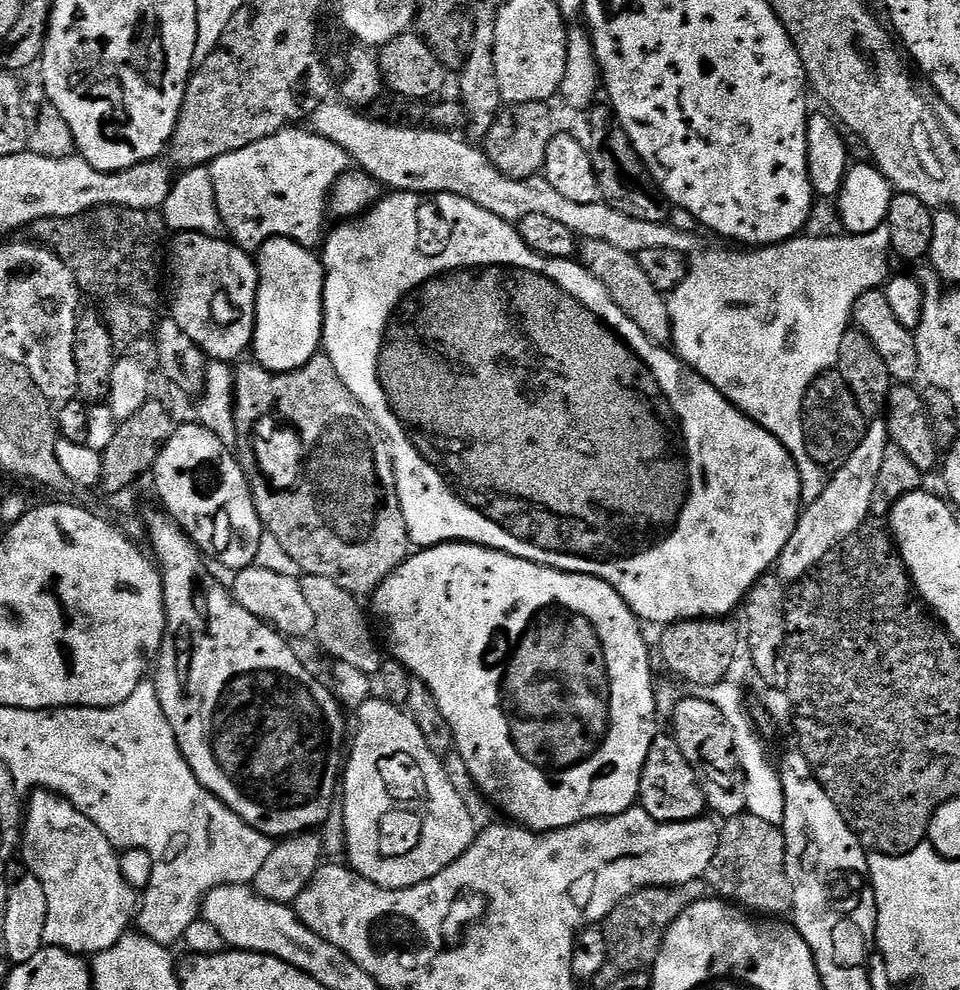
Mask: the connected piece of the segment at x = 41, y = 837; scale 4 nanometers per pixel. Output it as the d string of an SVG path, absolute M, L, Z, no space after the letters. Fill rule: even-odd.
M36 790L31 793L32 801L26 804L26 819L22 824L22 849L24 864L31 875L44 885L48 892L48 913L44 942L50 948L64 948L78 956L91 958L97 952L110 950L133 927L134 917L138 912L138 896L132 893L124 872L120 869L117 849L90 822L88 812L81 810L75 803L63 796L47 790Z

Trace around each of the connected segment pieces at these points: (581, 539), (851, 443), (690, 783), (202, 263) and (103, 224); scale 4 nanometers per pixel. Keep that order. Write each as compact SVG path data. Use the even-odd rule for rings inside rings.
M393 191L393 192L392 192L392 193L391 193L391 194L388 194L388 195L385 195L385 196L384 196L384 197L383 197L383 198L381 198L381 199L379 199L379 200L377 200L377 201L376 201L376 203L375 203L375 204L373 204L373 205L372 205L372 207L371 207L371 208L369 208L369 209L368 209L368 211L367 211L367 212L365 212L365 213L364 213L364 215L362 215L362 216L357 216L357 217L355 217L355 218L352 218L352 219L349 219L349 220L348 220L348 221L347 221L347 222L340 222L340 223L337 223L337 224L340 224L340 225L338 225L338 226L337 226L337 228L336 228L336 229L334 229L334 230L333 230L333 232L332 232L332 229L331 229L331 231L329 231L329 232L328 232L328 233L327 233L327 236L326 236L326 239L325 239L325 240L324 240L324 241L323 241L323 244L322 244L322 249L323 249L323 248L324 248L324 252L323 252L323 251L322 251L322 263L323 263L323 265L324 265L324 339L323 339L323 341L322 341L322 352L323 352L323 355L325 355L325 356L328 356L328 357L329 357L329 358L330 358L330 362L331 362L331 363L332 363L332 365L333 365L333 366L334 366L334 370L335 370L335 371L336 371L336 373L337 373L337 374L338 374L338 378L342 378L342 382L343 382L343 383L344 383L344 385L345 385L345 386L346 386L346 390L350 390L350 394L351 394L351 395L352 395L352 397L354 397L354 399L355 399L355 400L357 400L357 402L358 402L358 403L359 403L359 404L360 404L360 407L361 407L361 408L363 408L363 409L364 409L364 411L365 411L365 412L367 412L367 414L368 414L368 418L369 418L369 421L371 421L371 423L372 423L372 424L373 424L373 425L375 425L375 423L376 423L376 424L377 424L377 426L378 426L378 427L380 427L380 428L381 428L381 430L382 430L382 431L384 431L384 436L385 436L385 438L386 438L386 439L388 439L388 444L389 444L389 446L390 446L390 447L392 447L392 468L393 468L393 470L394 470L394 471L392 471L392 472L393 472L393 473L394 473L394 477L395 477L395 480L396 480L396 485L397 485L397 486L398 486L398 498L399 498L399 499L400 499L400 505L401 505L401 506L402 506L402 518L403 518L403 519L404 519L404 521L405 521L405 522L406 522L406 530L407 530L407 531L408 531L408 538L409 538L409 541L411 541L411 543L412 543L412 544L413 544L413 545L415 545L415 547L416 547L416 548L417 548L417 549L420 549L420 550L423 550L423 549L426 549L426 548L435 548L435 547L436 547L436 545L437 545L437 544L446 544L446 543L449 543L449 542L463 542L463 543L466 543L466 544L478 544L478 545L480 545L480 547L482 547L482 548L492 548L492 549L494 549L494 550L495 550L495 551L496 551L496 552L505 552L505 553L506 553L506 555L507 555L507 556L517 556L517 557L518 557L518 558L522 558L522 559L523 559L523 560L529 560L529 561L530 561L530 562L534 562L534 563L535 563L535 564L542 564L542 565L544 565L544 567L545 567L545 568L557 568L557 569L558 569L558 571L560 571L560 572L577 572L577 573L578 573L578 574L582 574L582 575L583 575L583 576L596 576L596 577L598 577L598 579L600 579L600 580L605 580L605 581L606 581L606 582L607 582L607 583L608 583L608 584L609 584L609 586L610 586L610 587L612 587L612 588L613 588L613 589L614 589L614 590L615 590L615 591L616 591L616 593L618 593L618 594L619 594L619 595L620 595L620 597L621 597L621 598L623 598L623 599L624 599L624 602L625 602L625 604L626 604L626 606L627 606L627 607L628 607L628 609L630 609L630 611L631 611L631 612L632 612L632 613L634 613L634 615L635 615L635 616L636 616L636 617L638 617L638 618L639 618L639 619L640 619L640 620L641 620L641 621L644 621L644 622L647 622L647 620L649 620L649 622L650 622L650 623L652 623L652 624L660 624L660 625L659 625L659 626L667 626L667 625L669 625L669 624L674 624L674 623L676 623L676 621L678 621L678 620L703 620L703 619L705 619L705 618L728 618L728 617L731 617L731 615L730 615L730 614L731 614L731 612L732 612L732 611L734 611L734 610L735 610L735 608L736 608L736 611L737 611L737 609L739 609L739 608L740 608L740 607L741 607L741 605L743 605L743 603L744 603L744 598L745 598L745 596L747 596L747 595L748 595L748 591L749 591L749 590L750 590L750 589L751 589L751 588L752 588L752 587L754 587L754 585L755 585L755 584L757 584L757 582L759 582L759 581L760 581L760 577L761 577L761 576L763 576L763 575L765 575L765 573L767 573L767 572L768 572L768 571L769 571L769 569L771 569L771 568L772 568L772 567L773 567L773 565L775 565L775 563L776 563L776 560L777 560L777 559L778 559L778 557L779 557L779 556L780 556L780 555L781 555L781 554L782 554L782 546L786 546L786 542L790 542L790 534L794 534L794 530L795 530L795 529L796 529L796 524L797 524L797 522L799 522L799 521L800 521L800 513L801 513L801 511L802 511L802 501L801 501L801 498L800 498L800 486L801 486L801 483L800 483L800 468L799 468L799 467L798 467L798 464L795 464L795 462L794 462L794 461L792 461L792 460L795 460L795 459L794 459L794 456L793 456L793 453L791 453L791 452L788 452L788 451L787 451L787 450L786 450L786 446L785 446L785 445L784 445L784 443L782 443L782 441L780 441L780 439L778 439L778 437L776 437L776 436L774 436L774 435L772 435L772 434L770 434L770 433L769 433L769 432L767 432L767 430L765 430L765 428L764 428L764 427L763 427L763 426L761 426L761 425L760 425L760 424L758 424L758 423L756 423L756 421L755 421L755 420L751 420L751 419L750 419L750 417L748 417L748 416L747 416L747 415L745 415L745 413L744 413L744 412L739 412L739 410L737 410L737 408L735 408L735 407L734 407L734 405L733 405L733 404L732 404L732 403L731 403L731 402L729 402L729 401L728 401L728 400L727 400L727 398L725 398L725 396L723 396L723 395L722 395L722 393L721 393L721 392L720 392L720 391L719 391L719 390L718 390L718 389L716 389L716 387L715 387L715 386L714 386L714 385L712 385L712 383L711 383L711 382L710 382L710 381L708 381L708 380L703 380L703 379L702 379L702 378L701 378L701 376L700 376L700 375L698 375L698 373L696 373L696 372L694 372L694 371L692 371L692 369L691 369L691 368L689 368L689 367L688 367L688 365L687 365L687 364L685 364L685 363L684 363L684 361L683 361L683 360L681 360L681 359L680 359L680 357L679 357L679 356L677 356L677 355L676 355L676 353L675 353L675 351L672 351L672 350L669 350L669 349L668 349L668 348L667 348L667 347L664 347L664 346L661 346L661 345L659 345L659 344L653 344L653 343L652 343L652 341L651 341L651 340L649 340L649 339L648 339L648 336L647 336L647 334L645 334L645 333L644 333L644 332L643 332L643 330L641 330L641 329L640 329L640 328L639 328L639 326L637 326L637 324L635 324L635 323L634 323L634 322L633 322L633 321L632 321L632 319L631 319L631 318L629 318L629 316L628 316L628 315L626 315L626 313L624 313L624 312L623 312L623 310L622 310L622 309L621 309L621 308L619 308L619 307L618 307L618 305L616 305L616 303L615 303L615 302L614 302L614 301L613 301L613 300L612 300L612 299L611 299L611 298L610 298L610 294L609 294L609 293L608 293L608 292L607 292L607 290L606 290L606 289L604 289L604 287L603 287L603 286L602 286L602 284L601 284L601 283L600 283L600 282L598 282L598 281L597 281L597 280L596 280L596 279L594 279L594 277L592 277L592 276L591 276L591 275L590 275L590 274L589 274L589 273L588 273L588 269L587 269L587 268L585 268L585 267L584 267L584 265L583 265L583 263L580 263L580 262L550 262L550 261L548 261L548 260L547 260L547 258L546 258L546 257L544 257L544 256L540 256L540 255L538 255L538 253L536 253L536 252L535 252L535 251L534 251L534 250L530 250L530 249L529 249L529 248L528 248L528 247L527 247L527 246L526 246L526 242L522 242L522 238L521 238L521 237L520 237L520 234L519 234L519 231L517 231L517 229L516 229L516 228L515 228L515 227L513 227L513 225L512 225L512 224L511 224L511 223L509 223L509 221L506 221L506 220L503 220L503 219L502 219L502 218L498 218L498 217L497 217L497 216L495 216L495 215L494 215L494 214L490 214L490 210L482 210L482 206L474 206L474 202L470 202L470 201L469 201L469 200L467 200L467 199L466 199L466 198L458 198L458 197L457 197L457 196L455 196L455 195L454 195L454 194L421 194L421 193L419 193L419 192L398 192L398 191Z
M839 374L822 375L808 387L804 395L804 409L800 411L800 421L804 427L806 456L813 460L813 465L824 470L835 470L848 461L850 454L854 454L862 442L866 427L864 411L857 406Z
M668 734L657 735L656 741L650 746L650 754L646 754L646 762L640 775L639 807L664 824L699 820L706 812L700 781L701 777L682 754L675 739Z
M181 232L175 239L172 244L170 319L208 358L213 361L239 361L239 356L249 351L256 329L258 277L253 257L227 239L205 236L202 232Z
M92 208L88 212L83 212L77 216L63 216L61 220L37 220L31 225L30 232L33 232L35 239L39 241L43 247L46 247L55 254L66 266L66 270L70 270L75 287L81 288L94 303L100 307L99 315L102 317L104 326L107 328L110 338L112 339L112 347L121 357L132 358L135 352L140 352L144 347L151 345L154 340L154 329L158 323L158 315L156 311L160 308L160 272L156 269L156 255L160 252L160 243L164 240L164 232L166 233L166 225L163 215L159 211L138 210L137 208Z

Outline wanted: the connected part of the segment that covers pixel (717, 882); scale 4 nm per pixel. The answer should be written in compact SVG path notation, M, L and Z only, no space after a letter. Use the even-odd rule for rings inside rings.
M741 814L731 817L723 825L720 845L706 873L711 887L723 899L749 913L769 912L769 917L780 918L792 911L792 883L786 874L786 842L777 825L762 818Z

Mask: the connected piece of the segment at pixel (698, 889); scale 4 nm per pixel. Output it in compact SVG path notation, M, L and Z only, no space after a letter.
M701 878L666 888L644 888L641 892L626 897L621 904L616 905L616 909L602 924L611 967L621 968L619 970L621 973L631 974L655 964L656 956L666 942L672 923L694 902L707 900L709 896L709 881Z

